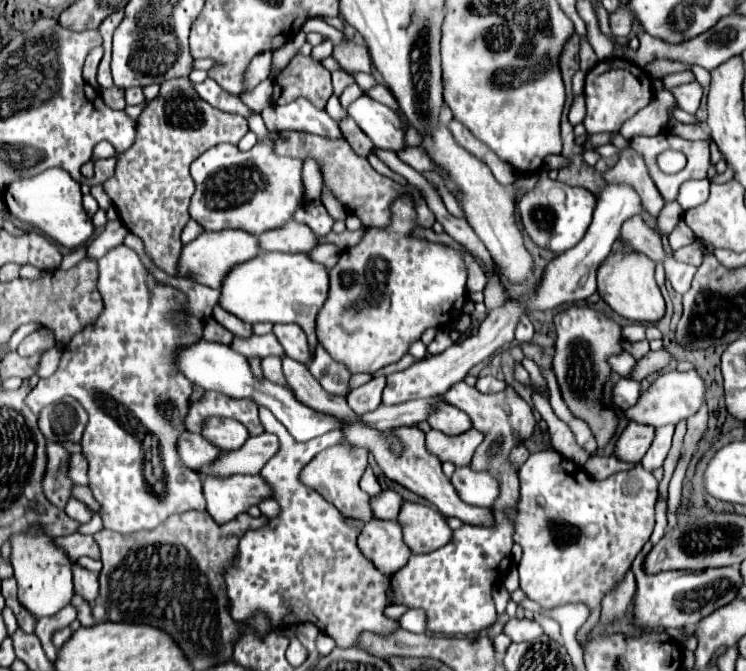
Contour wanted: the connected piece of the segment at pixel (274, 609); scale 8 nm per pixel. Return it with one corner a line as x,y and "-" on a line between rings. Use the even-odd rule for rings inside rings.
260,408
260,422
266,432
280,438
280,452
260,470
260,476
280,504
280,514
268,524
248,530
238,544
238,554
222,572
230,602
230,616
246,622
256,614
264,614
272,628
292,624
314,624
328,634
338,648
360,646
364,632
392,636
400,624
384,614
394,604
390,576
378,572
358,548
362,528
348,522
336,506
326,502
318,492
298,480
300,470
318,452
340,442
344,434
330,432
306,444
296,442
288,430
266,408

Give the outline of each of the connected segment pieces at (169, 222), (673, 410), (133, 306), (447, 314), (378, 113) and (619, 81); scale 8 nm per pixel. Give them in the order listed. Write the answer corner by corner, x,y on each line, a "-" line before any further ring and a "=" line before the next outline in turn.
174,78
166,80
160,86
158,98
148,102
142,116
138,118
138,138
134,142
134,148
126,150
118,156
116,172
110,180
104,182
104,190
110,196
112,204
116,206
120,220
126,224
126,228
136,234
144,242
144,252
152,260
152,264
160,270
164,270
170,276
178,274
178,260
182,254
182,242
180,234
190,220
188,206
190,198
194,194
194,180
188,172
190,164
204,154
208,148
216,144
238,144
240,138
248,132
246,118
240,114
228,114
218,108
212,108
208,102
204,102
192,88
188,78
=
666,372
660,374
656,382
650,384
648,392
640,396
638,404
626,410
626,416
630,420
638,420
640,424
650,424
650,426
666,426
666,424
678,424
680,420
688,420
690,416
694,416
700,406
706,402
706,382
704,378
696,372
=
124,244
112,248
98,260
98,292
104,302
100,316
94,324
88,324
70,338
62,350
58,370
48,378
40,378
24,402
40,416
42,408
54,400
64,396
76,398
88,412
82,454
88,460
88,486
94,500
102,506
100,514
104,528
118,534
154,530
172,514
206,508
198,472
186,468
182,460
178,460
178,436
186,430
184,418
190,408
192,386
176,366
178,350
202,338
204,322
186,310
188,298
184,292
160,284
142,264
140,256
=
402,194
394,200
394,204
390,206
390,224
388,226
382,226
382,228
368,228
368,232
362,236
362,240
354,246
354,248
348,248
340,254
340,260
338,264
330,270
330,294
328,294
328,300
324,304
324,308
320,310
318,318
316,318
316,334
318,334
318,342
320,346
340,364
344,364
350,374
358,374
358,372
368,372
368,374
374,374
378,372
380,368
388,366
388,364
394,364
398,362
404,354
406,354
406,348
410,342
418,340
422,336
422,332
426,328
432,328
432,326
444,326
448,322
454,322
460,312
462,312
462,306
466,302
466,268
464,268
464,262
460,258
460,254
454,250
454,248
448,248
448,246
442,246
442,244
434,244
434,242
428,242
424,238
416,238
412,232
418,228
418,222
416,222
416,208
414,208
414,200
410,194
=
362,94
348,108
348,116
362,128
362,132
382,150
400,150
404,146
404,128
398,116
384,104
=
608,58
600,60
588,74
584,84
584,98
586,98
586,118
584,126
588,134
598,132
618,132
620,126
632,118
638,110
650,104
654,96
650,76
638,66
622,58

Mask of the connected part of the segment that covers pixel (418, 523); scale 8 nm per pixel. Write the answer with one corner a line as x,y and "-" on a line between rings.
404,502
398,522
404,528
404,542
414,554
426,554
452,540
452,528
438,510
426,504

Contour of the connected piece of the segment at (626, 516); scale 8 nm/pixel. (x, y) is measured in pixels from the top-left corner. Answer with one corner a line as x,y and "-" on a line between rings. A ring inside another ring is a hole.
536,452
518,470
520,500
510,512
514,520
514,542
522,546
522,560
518,564
520,588
526,596
538,602
542,608
556,608
568,602
586,602
592,608
592,616
578,632
582,644
592,632
600,616
602,596
624,576
636,554
648,542
654,530
654,506
658,498
658,482
642,466
628,472
612,474
606,480
592,480
582,466
566,460
558,452

